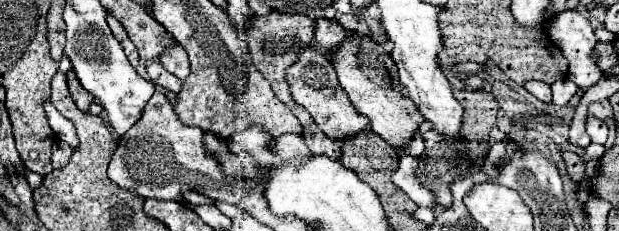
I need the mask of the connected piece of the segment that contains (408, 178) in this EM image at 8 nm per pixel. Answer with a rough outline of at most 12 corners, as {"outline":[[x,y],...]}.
{"outline":[[399,150],[393,184],[417,206],[435,208],[433,192],[415,174],[415,158]]}

